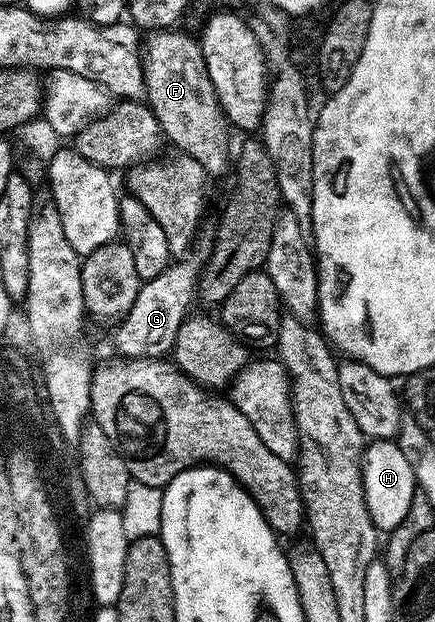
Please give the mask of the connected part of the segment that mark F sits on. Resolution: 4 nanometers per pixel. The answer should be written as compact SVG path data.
M173 27L159 29L144 38L140 56L145 76L145 97L168 144L170 141L174 150L195 159L199 167L207 170L210 178L217 179L231 169L231 126L221 110L211 75L207 75L200 40L177 31Z

